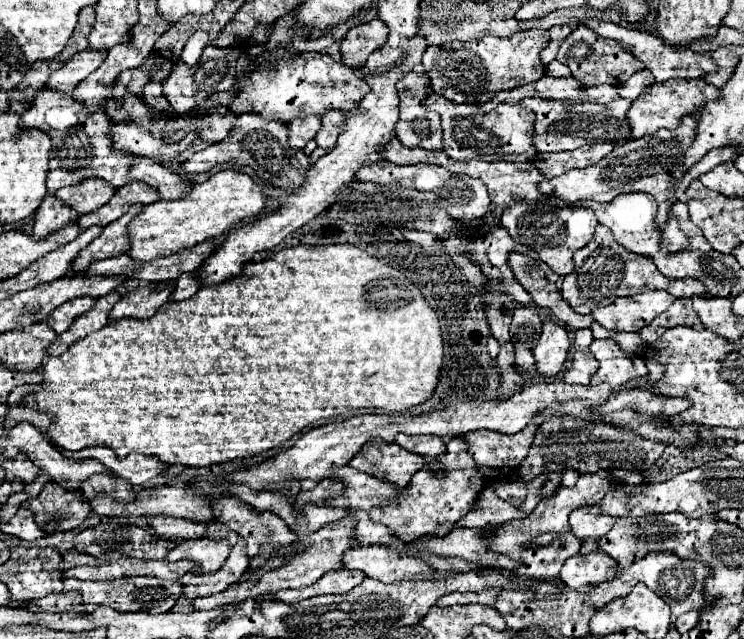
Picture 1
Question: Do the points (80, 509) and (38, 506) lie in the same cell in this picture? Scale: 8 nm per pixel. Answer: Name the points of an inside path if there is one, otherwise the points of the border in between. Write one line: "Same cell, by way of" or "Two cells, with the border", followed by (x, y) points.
Same cell, by way of (51, 516)

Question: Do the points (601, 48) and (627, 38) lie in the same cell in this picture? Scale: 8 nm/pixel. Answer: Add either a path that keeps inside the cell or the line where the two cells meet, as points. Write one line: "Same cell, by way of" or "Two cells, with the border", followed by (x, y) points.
Two cells, with the border (577, 25), (590, 27), (601, 35), (603, 39), (616, 41), (622, 48), (632, 51), (641, 60), (644, 68)

